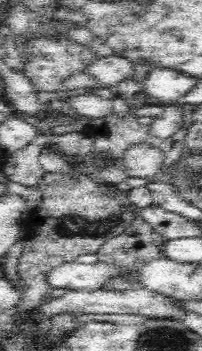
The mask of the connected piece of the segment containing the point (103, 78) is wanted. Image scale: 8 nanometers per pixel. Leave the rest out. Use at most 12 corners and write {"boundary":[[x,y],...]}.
{"boundary":[[116,55],[98,57],[85,73],[114,89],[132,79],[134,64]]}

